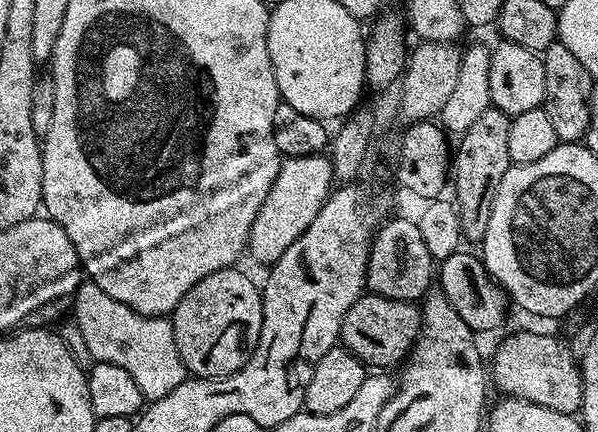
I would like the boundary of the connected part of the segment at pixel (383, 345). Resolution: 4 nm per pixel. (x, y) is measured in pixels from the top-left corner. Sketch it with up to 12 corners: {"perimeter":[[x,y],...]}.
{"perimeter":[[364,294],[339,338],[368,369],[402,365],[418,303]]}

